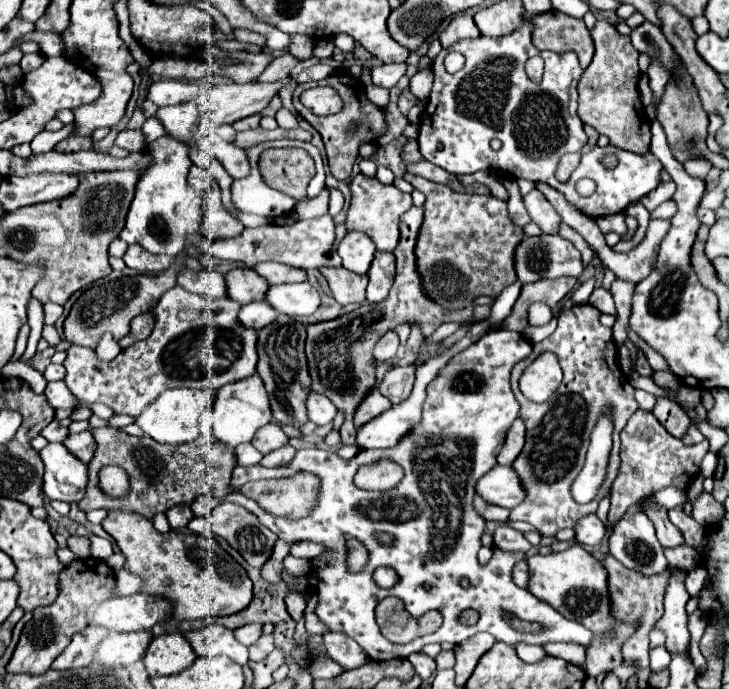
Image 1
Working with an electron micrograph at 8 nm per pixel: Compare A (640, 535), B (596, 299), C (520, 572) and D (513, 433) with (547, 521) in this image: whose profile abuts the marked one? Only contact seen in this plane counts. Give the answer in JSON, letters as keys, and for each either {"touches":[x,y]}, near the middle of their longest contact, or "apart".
{"A":"apart","B":{"touches":[596,307]},"C":"apart","D":{"touches":[524,439]}}

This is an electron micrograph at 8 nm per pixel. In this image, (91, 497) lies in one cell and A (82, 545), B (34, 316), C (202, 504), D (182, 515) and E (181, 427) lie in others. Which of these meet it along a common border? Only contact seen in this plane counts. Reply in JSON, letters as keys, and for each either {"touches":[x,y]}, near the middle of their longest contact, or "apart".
{"A":"apart","B":"apart","C":{"touches":[202,494]},"D":{"touches":[177,505]},"E":{"touches":[153,439]}}

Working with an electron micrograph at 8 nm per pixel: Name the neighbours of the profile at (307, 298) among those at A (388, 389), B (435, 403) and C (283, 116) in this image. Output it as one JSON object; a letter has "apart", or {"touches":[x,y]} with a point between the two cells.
{"A":"apart","B":"apart","C":"apart"}

